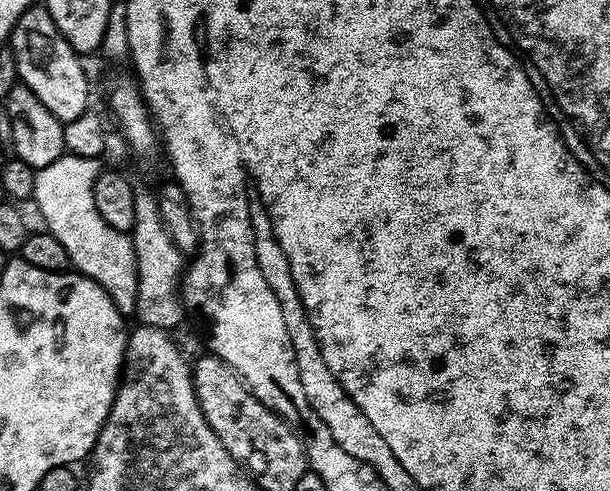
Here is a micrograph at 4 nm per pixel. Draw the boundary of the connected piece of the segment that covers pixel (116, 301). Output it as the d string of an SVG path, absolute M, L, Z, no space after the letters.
M63 153L56 161L52 161L52 165L37 168L34 173L32 203L33 206L38 206L38 211L42 214L43 221L46 222L43 223L45 230L49 231L52 237L56 237L56 241L60 241L64 249L68 249L68 257L73 270L79 275L86 275L92 281L96 281L96 285L100 285L104 293L108 293L112 305L116 305L118 312L123 317L130 317L133 316L136 305L136 253L129 234L112 229L112 225L108 225L108 221L104 221L104 217L100 217L99 211L96 210L92 189L96 177L104 169L102 162L101 158L89 159Z

